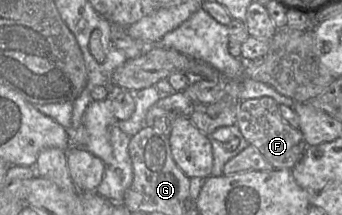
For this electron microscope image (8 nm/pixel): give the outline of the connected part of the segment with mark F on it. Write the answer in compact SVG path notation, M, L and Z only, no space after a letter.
M270 97L247 99L238 104L235 125L249 146L226 162L223 167L224 175L253 170L291 170L302 158L308 144L301 131L282 117L279 106Z

